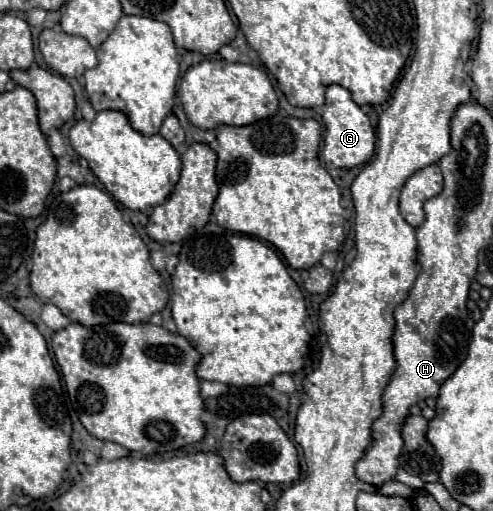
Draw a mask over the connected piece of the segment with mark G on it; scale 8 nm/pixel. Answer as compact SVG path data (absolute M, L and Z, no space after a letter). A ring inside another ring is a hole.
M331 84L325 92L325 140L321 160L325 168L355 168L367 164L375 154L375 130L369 122L369 116L353 102L351 92L339 84Z

